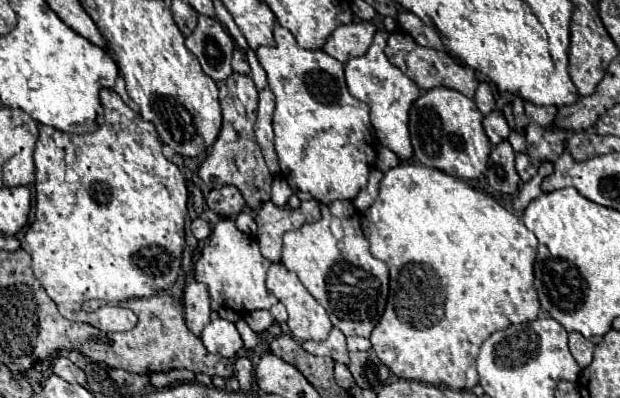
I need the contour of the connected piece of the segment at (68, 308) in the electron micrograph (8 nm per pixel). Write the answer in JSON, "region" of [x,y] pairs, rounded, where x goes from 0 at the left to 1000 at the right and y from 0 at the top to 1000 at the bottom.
{"region":[[[163,224],[160,244],[163,244],[163,264],[169,269],[169,314],[160,319],[156,329],[144,339],[115,339],[115,334],[92,329],[85,319],[73,319],[73,314],[63,319],[63,349],[56,369],[56,500],[60,500],[56,555],[47,565],[40,595],[34,601],[34,621],[53,646],[53,681],[60,701],[66,706],[66,716],[73,721],[76,741],[89,756],[102,796],[108,802],[118,796],[121,807],[127,807],[124,796],[134,781],[131,766],[144,751],[166,751],[176,761],[192,761],[192,756],[205,756],[218,746],[221,751],[244,746],[253,731],[273,726],[285,706],[285,691],[292,676],[292,631],[298,616],[295,565],[298,565],[298,535],[302,535],[302,455],[295,435],[285,425],[285,415],[269,405],[266,389],[260,384],[260,354],[256,354],[256,339],[247,309],[234,304],[224,284],[205,269],[182,224]]]}

